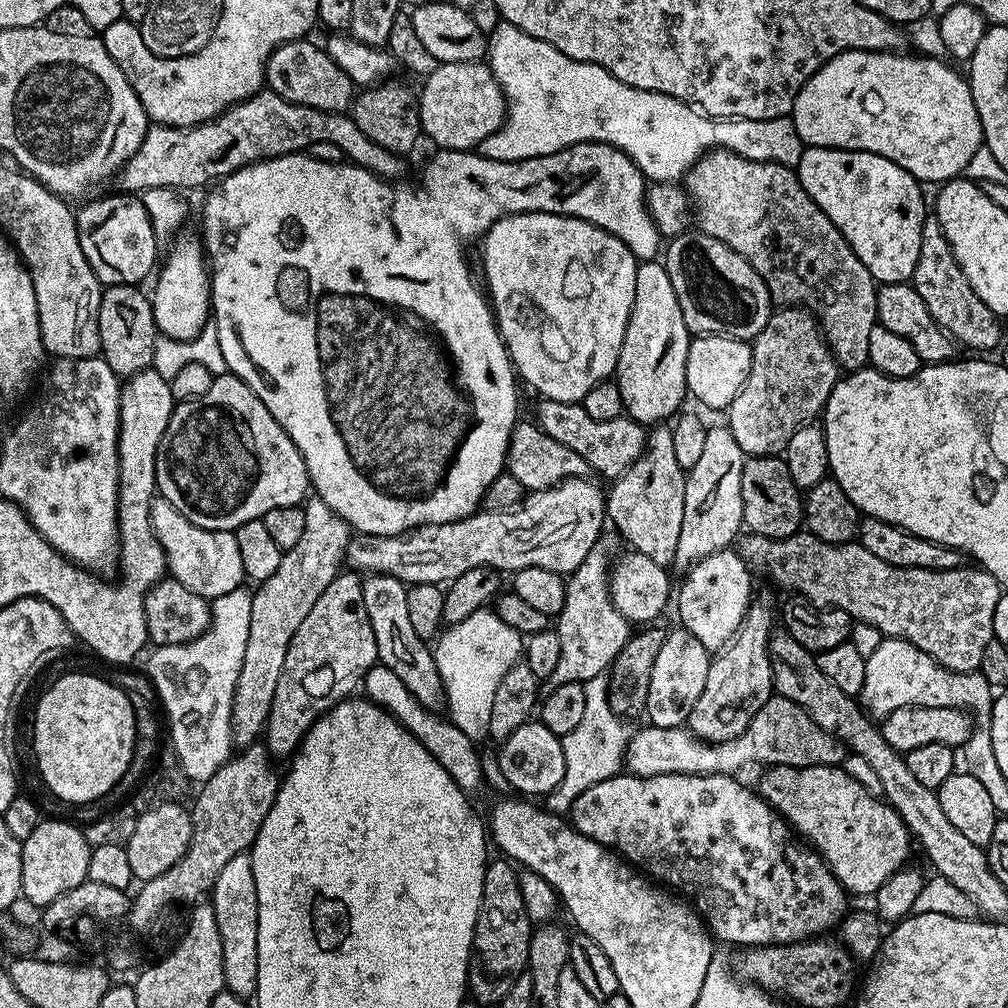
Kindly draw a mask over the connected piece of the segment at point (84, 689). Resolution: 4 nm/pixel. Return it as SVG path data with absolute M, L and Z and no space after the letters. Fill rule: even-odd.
M72 672L69 676L60 676L40 696L36 704L36 721L32 724L32 748L36 751L36 768L44 779L44 784L60 800L68 804L88 804L99 796L104 796L117 783L123 781L126 770L132 761L132 751L136 748L136 709L133 701L128 701L128 696L120 688L115 688L108 680L100 676L87 676L84 672Z

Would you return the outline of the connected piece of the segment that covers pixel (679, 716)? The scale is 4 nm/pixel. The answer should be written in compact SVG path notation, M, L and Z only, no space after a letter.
M677 627L677 632L674 630L668 632L666 642L662 642L662 650L658 650L658 659L654 662L654 670L650 673L650 694L646 694L646 717L647 723L654 728L679 728L687 725L688 715L690 710L694 710L694 702L698 702L698 694L702 694L702 686L706 686L706 670L708 669L708 662L710 654L706 650L706 646L702 646L702 642L698 642L698 638L694 638L694 634L690 634L684 627Z

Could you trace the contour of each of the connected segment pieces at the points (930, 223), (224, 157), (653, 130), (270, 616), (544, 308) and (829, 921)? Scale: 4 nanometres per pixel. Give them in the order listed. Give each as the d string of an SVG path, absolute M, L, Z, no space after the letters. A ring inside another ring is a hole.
M934 214L924 217L922 226L922 246L918 250L918 266L914 266L914 274L911 278L911 286L918 290L922 302L926 302L926 310L930 310L930 318L938 322L943 332L948 333L957 345L965 344L973 348L973 353L988 354L991 348L1000 344L1001 317L992 312L978 294L966 282L966 274L958 266L954 254L950 250L950 242L942 234L942 226Z
M261 90L240 104L231 104L215 120L207 120L205 124L196 124L192 128L149 123L142 146L138 146L138 150L134 150L132 157L120 167L114 184L124 194L139 194L154 186L177 190L200 188L203 184L219 182L232 172L259 160L307 153L314 142L330 142L338 146L338 150L342 150L342 154L357 168L367 168L389 182L403 177L400 175L404 172L405 157L382 150L378 142L370 142L370 138L358 130L351 115L314 110L310 106L290 102L271 90Z
M500 22L490 32L490 67L496 75L496 81L500 83L506 101L504 125L478 145L479 151L491 160L525 160L554 154L558 150L569 148L571 144L598 142L622 149L649 181L676 182L696 160L713 148L725 148L727 152L751 160L769 160L775 164L796 166L806 147L791 115L765 120L722 120L705 116L678 98L626 86L602 66L578 62L507 22Z
M312 498L306 504L306 530L302 530L302 538L298 546L285 551L282 562L278 562L278 570L270 574L270 578L259 581L258 587L252 592L250 606L250 638L246 642L246 658L242 658L242 670L238 674L238 686L234 690L232 703L232 743L237 749L243 750L261 739L264 723L268 721L270 706L274 702L274 689L278 686L278 678L282 674L282 662L286 662L286 650L290 646L290 638L294 638L294 630L302 626L306 614L310 614L314 602L330 586L330 582L338 575L338 569L348 551L348 541L353 539L353 529L338 514L326 506L318 498Z
M517 212L515 216L503 216L492 227L487 229L484 240L484 276L488 279L487 295L494 309L496 326L500 330L512 360L513 369L519 379L524 380L532 388L537 388L545 400L557 400L563 404L574 404L583 401L586 390L590 390L598 382L609 379L615 373L618 354L622 350L622 338L626 334L626 326L630 318L630 310L634 306L634 278L636 277L637 258L634 253L614 234L602 230L585 220L573 216L555 216L549 212Z
M617 774L598 782L596 785L591 785L586 790L582 790L571 806L570 823L576 831L581 832L586 838L604 845L609 850L615 850L629 865L635 866L641 873L651 877L653 881L659 882L669 889L677 888L677 890L672 890L679 893L687 903L691 904L700 913L700 919L708 925L708 931L712 933L717 941L725 940L728 944L744 944L740 946L795 944L801 940L819 937L821 934L827 933L824 932L827 928L833 927L832 929L835 929L849 911L849 893L845 892L844 887L837 882L836 875L829 870L828 864L821 858L815 847L797 839L788 821L764 801L764 797L760 795L759 791L752 789L751 792L746 785L739 784L736 779L735 775L691 776L690 774L662 774L661 776L643 777L631 774Z

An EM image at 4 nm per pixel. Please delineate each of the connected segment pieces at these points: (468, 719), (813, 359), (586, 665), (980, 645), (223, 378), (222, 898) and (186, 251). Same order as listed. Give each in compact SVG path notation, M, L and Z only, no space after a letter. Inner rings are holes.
M479 608L470 618L451 625L435 641L434 655L438 674L444 683L447 711L453 724L473 742L487 741L490 730L490 709L494 706L494 694L498 682L506 670L514 666L522 656L522 637L508 626L495 610Z
M795 306L777 307L751 345L750 374L726 410L726 427L730 434L734 434L734 442L742 446L745 457L779 456L803 424L815 421L823 413L824 403L830 398L838 379L838 365L828 349L828 343L824 341L824 333L816 323L816 317Z
M605 530L594 542L590 554L586 554L582 566L575 568L567 577L566 602L562 606L560 615L554 620L554 631L558 634L558 642L562 644L562 655L558 658L558 666L554 669L554 674L550 674L546 682L548 688L557 688L566 682L585 682L596 675L605 675L611 669L614 658L618 658L622 646L626 646L630 635L630 621L616 609L608 589L610 569L614 558L619 557L621 552L622 541L619 535L615 531Z
M801 530L795 536L787 536L781 540L748 534L739 541L738 551L749 568L757 573L765 572L778 587L789 588L789 593L799 594L811 604L846 610L846 614L850 614L853 621L860 623L861 620L862 623L877 628L881 637L905 640L918 646L918 650L930 654L930 658L934 658L942 667L949 668L952 672L977 671L986 646L994 639L994 606L998 606L1002 589L1000 583L979 566L961 566L937 572L925 568L890 566L890 562L882 562L882 558L870 554L870 550L866 550L858 542L822 542L807 530Z
M231 374L217 375L212 381L210 390L206 390L206 394L202 394L202 398L181 400L173 407L172 417L166 426L166 434L162 434L162 442L158 446L156 455L156 486L159 495L168 500L170 506L174 506L174 510L186 514L186 518L190 518L190 522L194 522L194 526L202 526L211 532L235 532L246 522L259 520L278 506L303 505L309 495L307 492L310 492L306 462L302 458L298 446L294 446L290 434L286 434L284 427L274 418L274 414L270 414L270 410L266 410L262 398L258 398L246 382L242 382L237 376Z
M248 852L234 854L214 882L210 893L214 918L218 918L218 935L222 938L222 974L224 986L235 996L252 998L258 986L258 886L254 886L254 866Z
M181 235L179 239L171 245L172 253L168 256L168 261L159 269L155 277L156 289L151 289L150 299L154 310L154 322L159 335L168 336L171 340L193 340L198 333L210 322L212 312L212 281L210 279L210 265L206 259L203 243L192 236Z

